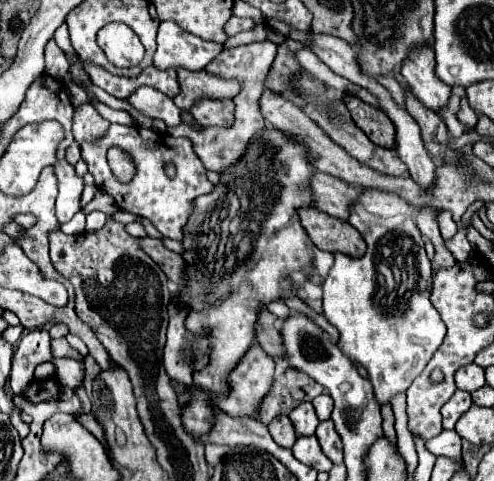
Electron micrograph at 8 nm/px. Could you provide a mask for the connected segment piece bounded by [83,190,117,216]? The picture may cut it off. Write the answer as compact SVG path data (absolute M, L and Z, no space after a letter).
M99 190L99 192L95 194L95 198L93 198L85 208L83 208L83 212L85 212L85 214L89 214L89 212L93 212L93 210L99 210L99 212L103 212L103 214L111 216L111 214L117 210L117 206L115 206L113 198L111 198L107 192Z

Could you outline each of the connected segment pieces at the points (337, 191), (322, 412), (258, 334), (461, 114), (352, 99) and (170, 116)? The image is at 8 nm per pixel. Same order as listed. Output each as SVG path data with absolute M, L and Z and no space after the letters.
M315 172L311 178L313 206L341 220L347 220L349 208L361 196L361 192L363 188L349 186L343 180L331 178L329 174L323 172Z
M321 394L313 400L315 412L319 420L329 420L331 418L331 410L333 410L333 398L329 394Z
M261 310L259 312L257 326L255 326L255 342L269 356L273 356L275 360L279 360L281 354L283 354L283 346L281 346L281 334L279 334L279 330L275 326L275 320L277 320L277 316L273 316L267 310Z
M461 98L461 108L459 108L459 112L457 112L457 118L459 118L459 122L463 124L463 130L465 130L465 132L471 132L471 130L477 126L477 114L469 108L469 104L467 104L465 98Z
M347 92L343 94L343 102L349 108L353 122L371 138L371 142L375 142L383 148L395 146L395 126L383 110L379 110Z
M139 88L135 94L129 96L129 102L147 116L163 120L167 126L177 126L177 122L181 122L181 110L173 104L171 98L159 94L155 88Z

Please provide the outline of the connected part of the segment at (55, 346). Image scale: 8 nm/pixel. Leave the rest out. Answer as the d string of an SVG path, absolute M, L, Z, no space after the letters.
M65 338L51 340L51 354L55 358L75 358L75 360L83 360L81 354L77 350L73 350Z

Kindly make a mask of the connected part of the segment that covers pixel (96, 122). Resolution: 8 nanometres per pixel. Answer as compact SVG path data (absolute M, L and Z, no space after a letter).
M85 102L81 106L75 106L73 112L73 136L77 144L93 142L105 134L109 128L109 122L95 110L91 102Z

